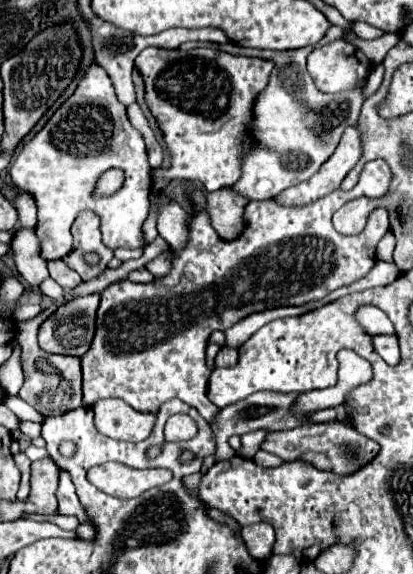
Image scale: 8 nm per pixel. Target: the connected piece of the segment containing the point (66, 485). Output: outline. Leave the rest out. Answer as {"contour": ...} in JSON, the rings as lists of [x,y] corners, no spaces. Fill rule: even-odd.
{"contour":[[[61,470],[61,484],[59,484],[57,498],[59,498],[59,510],[57,510],[59,514],[73,514],[81,522],[89,522],[77,494],[75,494],[75,486],[73,486],[71,476],[69,476],[67,470]]]}

